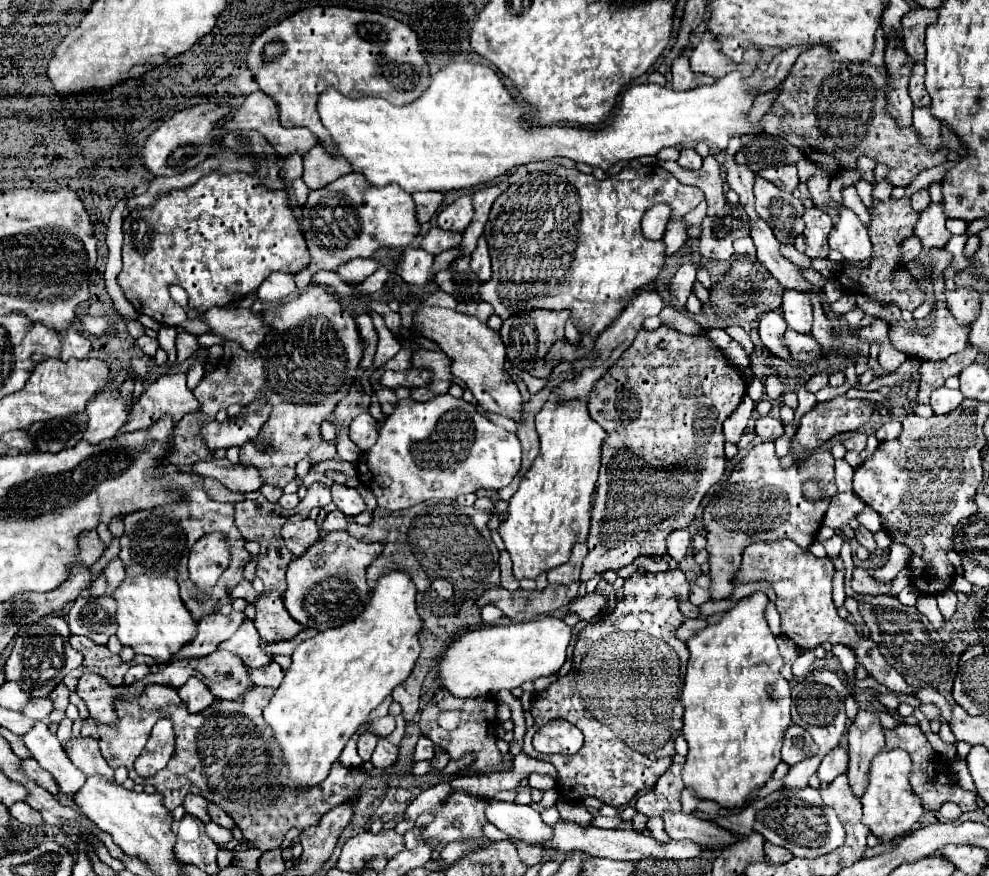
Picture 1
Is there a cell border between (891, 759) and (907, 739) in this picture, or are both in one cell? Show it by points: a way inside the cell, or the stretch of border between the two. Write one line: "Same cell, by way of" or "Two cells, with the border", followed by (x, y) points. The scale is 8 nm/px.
Two cells, with the border (884, 749), (902, 748), (909, 753), (912, 760), (911, 786), (915, 794), (921, 799), (923, 808), (926, 811)

